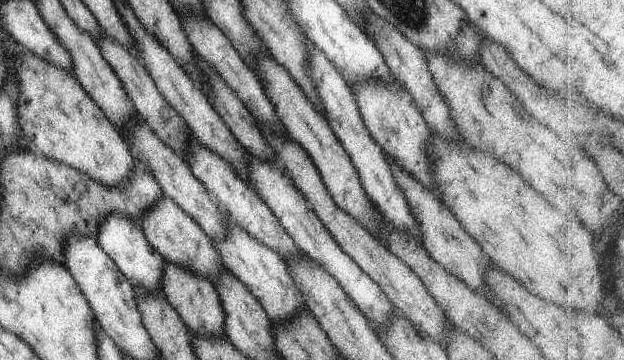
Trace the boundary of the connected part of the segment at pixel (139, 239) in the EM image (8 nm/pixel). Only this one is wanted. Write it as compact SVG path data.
M111 213L103 217L103 220L97 225L95 233L95 240L100 249L110 257L132 287L146 288L151 292L161 291L161 273L164 259L146 241L143 230L138 223L127 220L127 217L120 216L117 213Z

